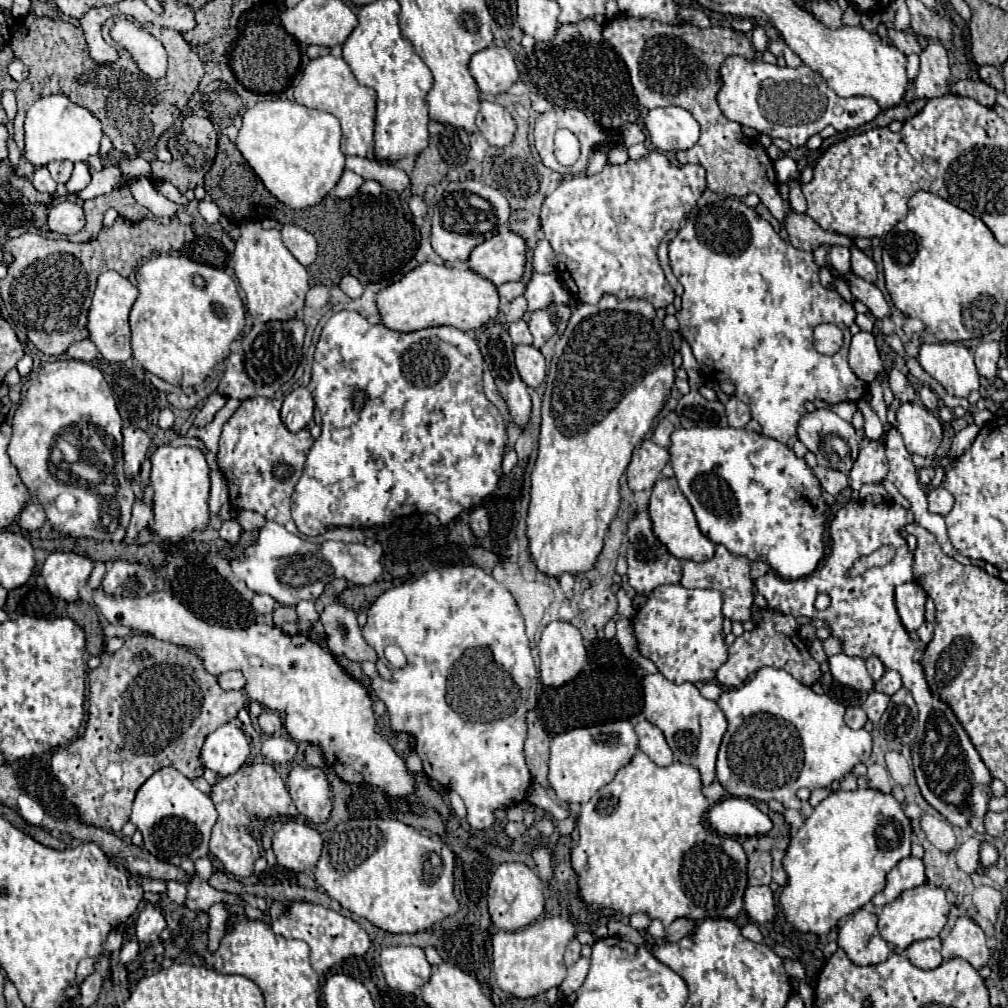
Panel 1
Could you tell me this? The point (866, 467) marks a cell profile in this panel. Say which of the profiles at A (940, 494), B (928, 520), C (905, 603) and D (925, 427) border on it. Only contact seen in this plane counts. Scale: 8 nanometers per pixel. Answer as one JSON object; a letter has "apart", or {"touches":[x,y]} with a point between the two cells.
{"A":"apart","B":{"touches":[886,457]},"C":"apart","D":"apart"}

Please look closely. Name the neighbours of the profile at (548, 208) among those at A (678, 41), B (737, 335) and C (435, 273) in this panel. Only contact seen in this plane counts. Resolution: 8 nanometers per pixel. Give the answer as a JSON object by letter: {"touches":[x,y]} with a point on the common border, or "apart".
{"A":{"touches":[701,166]},"B":{"touches":[691,210]},"C":"apart"}

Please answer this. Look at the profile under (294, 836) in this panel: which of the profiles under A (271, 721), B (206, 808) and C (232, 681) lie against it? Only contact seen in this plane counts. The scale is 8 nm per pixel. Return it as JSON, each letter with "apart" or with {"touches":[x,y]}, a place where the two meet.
{"A":"apart","B":"apart","C":"apart"}

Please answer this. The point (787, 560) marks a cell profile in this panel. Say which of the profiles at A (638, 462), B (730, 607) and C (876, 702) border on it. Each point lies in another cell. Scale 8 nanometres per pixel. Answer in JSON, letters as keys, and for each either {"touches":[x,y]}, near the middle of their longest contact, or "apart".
{"A":{"touches":[669,455]},"B":{"touches":[733,552]},"C":"apart"}

